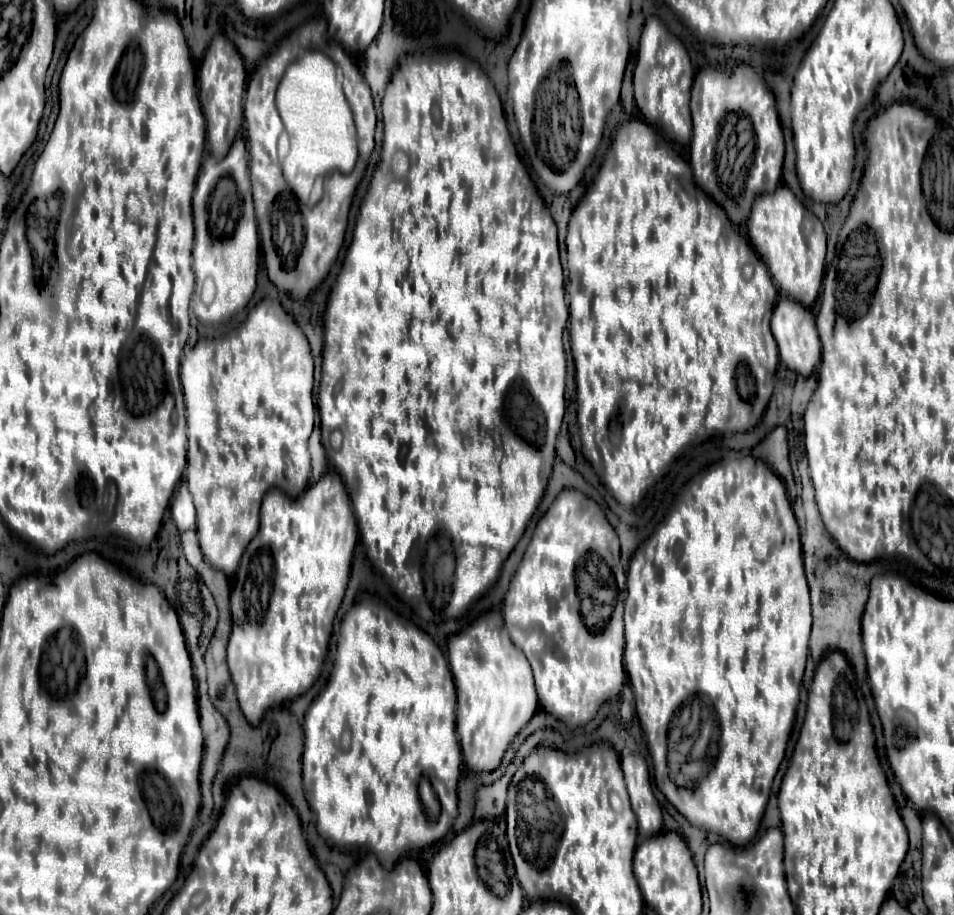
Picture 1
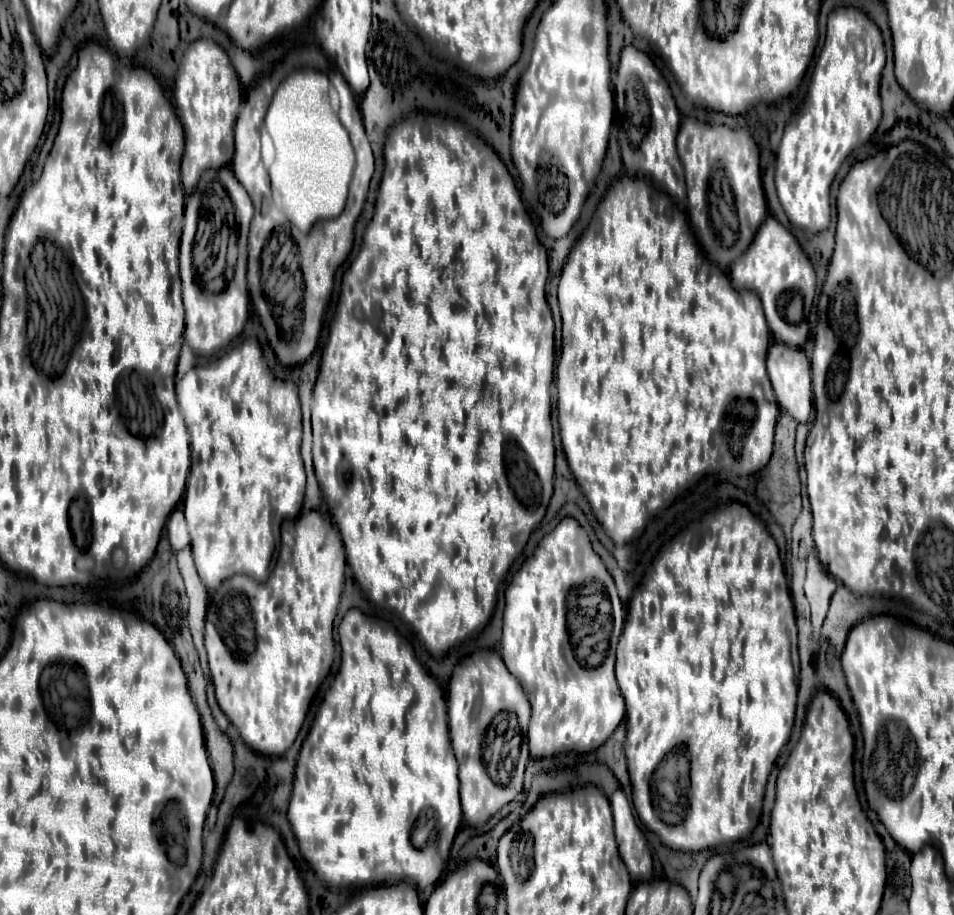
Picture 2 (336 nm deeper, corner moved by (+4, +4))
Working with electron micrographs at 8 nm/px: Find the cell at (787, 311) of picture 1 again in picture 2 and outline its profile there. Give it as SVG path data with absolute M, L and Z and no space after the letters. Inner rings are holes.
M774 342L768 350L768 376L772 380L772 388L776 400L782 410L794 416L796 422L808 422L812 412L812 368L808 356L800 348L790 348L782 342Z

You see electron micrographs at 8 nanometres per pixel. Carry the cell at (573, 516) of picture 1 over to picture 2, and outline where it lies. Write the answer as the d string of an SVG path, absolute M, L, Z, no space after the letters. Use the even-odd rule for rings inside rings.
M566 516L550 534L542 538L542 542L534 552L534 560L526 560L526 564L516 572L516 576L512 578L506 590L500 650L502 650L502 660L506 662L506 668L522 682L524 690L528 692L528 698L532 704L528 746L530 746L530 754L536 758L554 756L564 750L592 752L610 738L610 734L616 730L616 726L622 722L626 714L624 698L614 678L614 652L610 650L610 654L604 658L604 662L598 668L584 668L578 664L572 652L572 644L568 640L566 596L570 588L574 588L576 584L584 584L594 578L600 580L606 586L606 590L616 590L616 584L610 572L606 570L602 558L594 552L584 528L578 524L576 518Z

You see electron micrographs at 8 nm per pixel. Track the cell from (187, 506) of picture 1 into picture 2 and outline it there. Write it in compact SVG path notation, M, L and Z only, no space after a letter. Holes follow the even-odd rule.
M176 508L166 522L166 532L168 532L168 540L172 544L174 552L180 552L180 548L190 544L190 534L188 534L188 526L186 526L186 518L184 512L180 508Z

